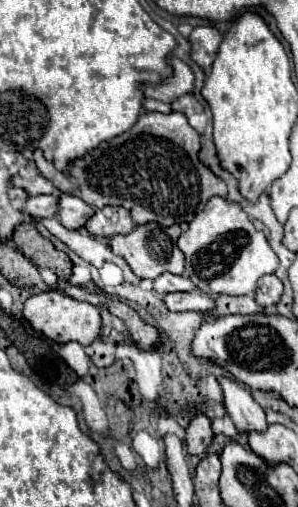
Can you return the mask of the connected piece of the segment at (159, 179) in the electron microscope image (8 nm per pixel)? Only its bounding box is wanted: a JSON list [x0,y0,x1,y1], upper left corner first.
[33,112,227,226]

